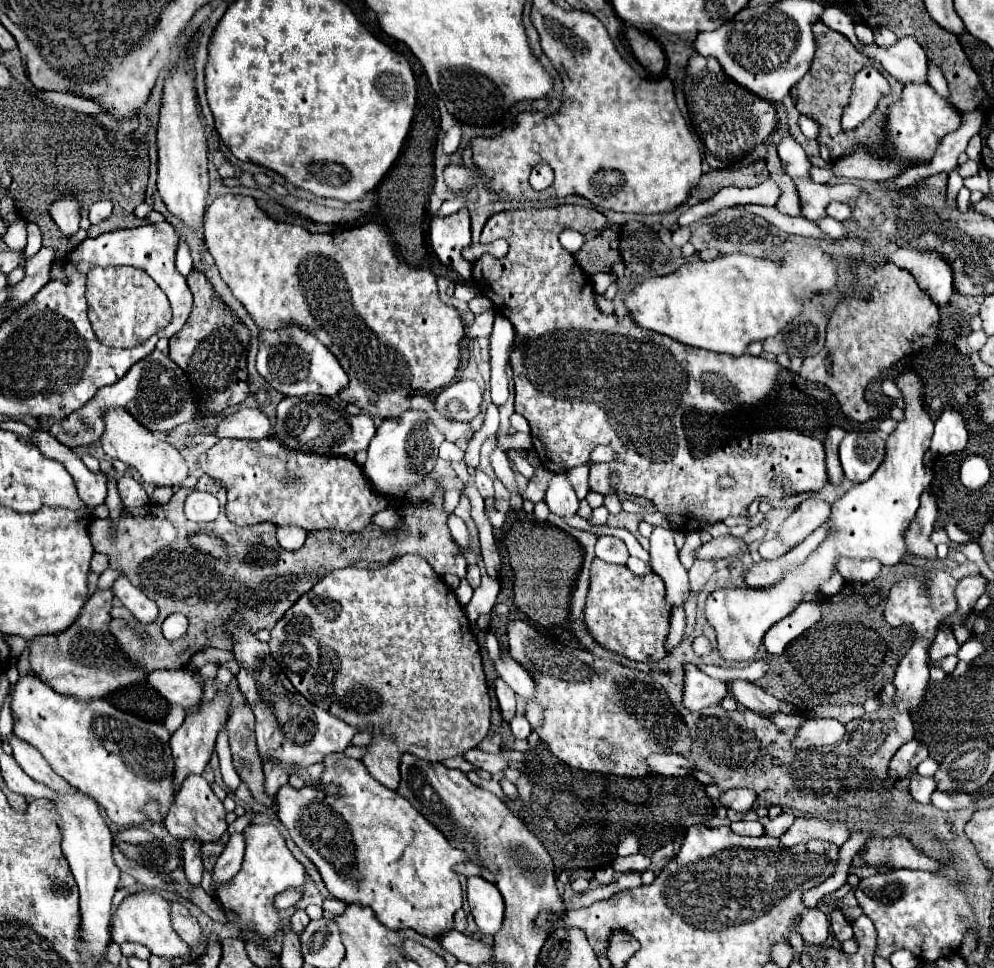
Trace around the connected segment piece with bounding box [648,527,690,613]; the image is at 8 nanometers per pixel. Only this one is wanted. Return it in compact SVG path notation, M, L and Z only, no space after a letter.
M656 527L650 537L650 561L648 565L666 587L666 605L670 613L682 607L690 595L688 571L678 559L678 549L674 545L674 531L668 527Z

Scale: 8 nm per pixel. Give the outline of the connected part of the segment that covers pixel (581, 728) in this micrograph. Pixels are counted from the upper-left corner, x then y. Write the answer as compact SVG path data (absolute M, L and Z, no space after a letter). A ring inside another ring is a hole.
M512 621L508 625L508 651L516 661L522 661L536 685L536 701L542 707L542 727L538 731L540 739L548 743L552 755L562 759L566 765L582 769L582 771L598 771L598 773L612 773L624 777L640 777L648 773L644 767L644 759L650 753L690 753L692 739L688 735L688 727L684 725L682 717L672 707L666 691L662 685L656 683L650 675L628 669L618 663L602 661L588 651L562 645L538 629L530 627L524 621ZM600 739L608 741L614 747L614 755L610 759L600 759L596 747Z

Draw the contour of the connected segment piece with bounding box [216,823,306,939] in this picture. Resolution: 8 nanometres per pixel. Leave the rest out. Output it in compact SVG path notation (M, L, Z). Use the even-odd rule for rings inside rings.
M252 823L244 829L244 835L246 835L246 853L244 853L242 869L230 883L224 883L216 891L216 897L224 909L238 913L248 923L248 929L252 929L258 937L272 939L274 933L278 933L280 929L280 915L278 909L274 909L272 899L290 887L306 889L306 881L304 881L306 871L288 851L284 837L278 833L274 825Z

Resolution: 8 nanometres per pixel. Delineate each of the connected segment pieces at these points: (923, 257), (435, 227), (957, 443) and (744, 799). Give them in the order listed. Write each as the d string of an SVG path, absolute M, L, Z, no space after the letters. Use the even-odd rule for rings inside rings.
M896 249L894 253L886 255L886 261L910 271L918 285L926 289L926 295L930 295L938 307L944 307L950 301L954 293L954 277L942 255L916 249Z
M466 209L450 217L434 217L430 221L430 245L446 267L464 279L472 277L472 263L462 257L462 249L470 245L470 215Z
M956 409L942 411L942 415L936 419L930 451L938 455L950 455L962 451L966 443L968 443L968 431L960 411Z
M730 789L730 791L726 791L726 793L720 795L720 803L724 807L730 805L730 809L740 811L740 813L750 811L754 801L756 801L756 793L750 791L750 789Z

